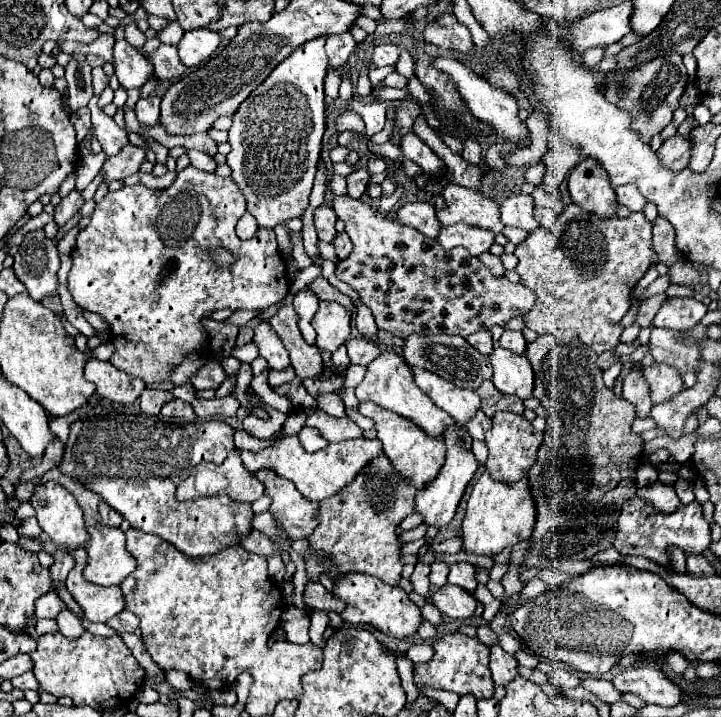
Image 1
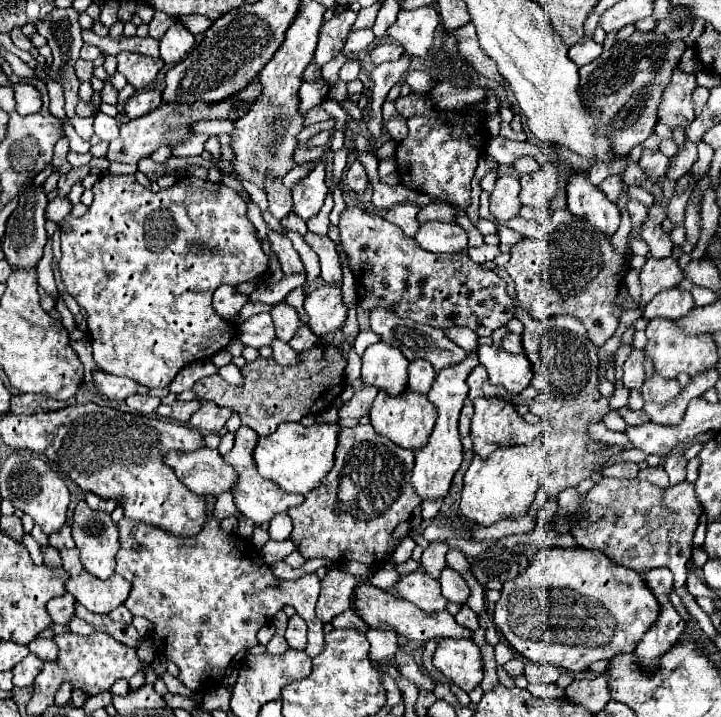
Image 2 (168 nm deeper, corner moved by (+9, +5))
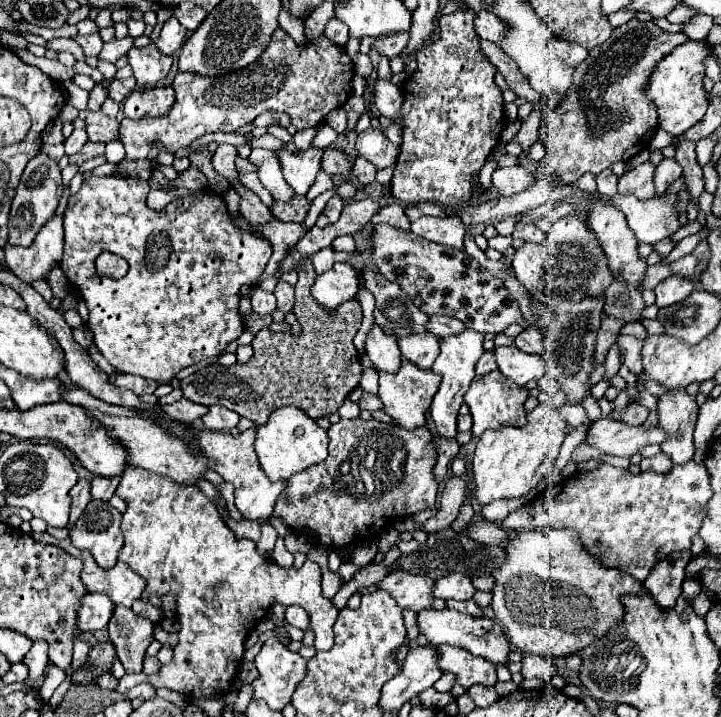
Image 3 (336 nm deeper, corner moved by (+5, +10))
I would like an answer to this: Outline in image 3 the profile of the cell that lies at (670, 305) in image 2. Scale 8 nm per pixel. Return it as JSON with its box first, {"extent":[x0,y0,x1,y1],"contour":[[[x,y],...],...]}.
{"extent":[655,275,693,309],"contour":[[[671,275],[655,287],[655,295],[657,295],[655,305],[661,309],[661,307],[667,307],[667,305],[679,303],[679,301],[687,299],[691,295],[691,291],[693,291],[693,281],[691,279]]]}

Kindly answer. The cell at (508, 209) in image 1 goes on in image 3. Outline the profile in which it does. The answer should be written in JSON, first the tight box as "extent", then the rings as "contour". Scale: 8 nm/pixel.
{"extent":[493,165,533,195],"contour":[[[521,165],[515,167],[505,167],[505,169],[495,169],[493,173],[493,187],[497,189],[499,195],[515,195],[527,189],[531,185],[533,175],[527,173]]]}

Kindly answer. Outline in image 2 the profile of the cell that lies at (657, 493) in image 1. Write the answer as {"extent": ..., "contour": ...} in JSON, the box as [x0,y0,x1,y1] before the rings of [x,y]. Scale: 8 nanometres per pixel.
{"extent":[639,466,669,488],"contour":[[[663,466],[643,468],[643,470],[639,470],[639,478],[641,478],[641,480],[649,480],[651,484],[655,484],[655,486],[659,486],[659,488],[667,488],[667,486],[669,486],[669,476],[667,476],[667,472],[663,470]]]}

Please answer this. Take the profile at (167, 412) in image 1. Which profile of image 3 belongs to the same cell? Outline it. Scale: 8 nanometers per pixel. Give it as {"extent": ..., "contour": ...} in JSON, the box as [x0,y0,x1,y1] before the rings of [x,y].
{"extent":[163,399,207,423],"contour":[[[179,399],[177,403],[171,403],[171,405],[163,405],[163,413],[175,421],[181,421],[181,423],[197,423],[205,413],[207,413],[207,407],[199,405],[199,403],[191,403],[187,399]]]}

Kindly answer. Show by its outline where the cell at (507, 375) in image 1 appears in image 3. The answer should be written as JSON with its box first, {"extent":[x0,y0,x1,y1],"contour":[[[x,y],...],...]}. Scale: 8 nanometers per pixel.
{"extent":[493,345,545,387],"contour":[[[515,345],[495,347],[493,355],[497,359],[499,371],[519,387],[533,379],[541,379],[545,373],[545,361],[539,355],[519,351]]]}

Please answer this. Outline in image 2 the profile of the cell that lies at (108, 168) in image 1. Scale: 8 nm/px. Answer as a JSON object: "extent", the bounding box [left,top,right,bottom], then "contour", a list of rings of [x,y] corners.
{"extent":[107,76,263,164],"contour":[[[255,76],[243,90],[239,90],[233,96],[229,96],[221,102],[215,102],[215,104],[205,104],[205,102],[195,102],[195,104],[167,102],[167,104],[161,104],[157,110],[151,110],[145,116],[129,120],[127,124],[121,126],[119,136],[113,142],[109,142],[107,160],[111,160],[111,162],[123,162],[125,160],[125,164],[137,164],[141,158],[151,156],[159,146],[175,148],[177,144],[185,142],[193,134],[191,126],[199,120],[217,120],[217,118],[221,118],[221,120],[233,120],[235,122],[241,114],[247,114],[251,110],[257,96],[261,94],[261,90],[263,90],[263,86],[259,82],[259,76]]]}

